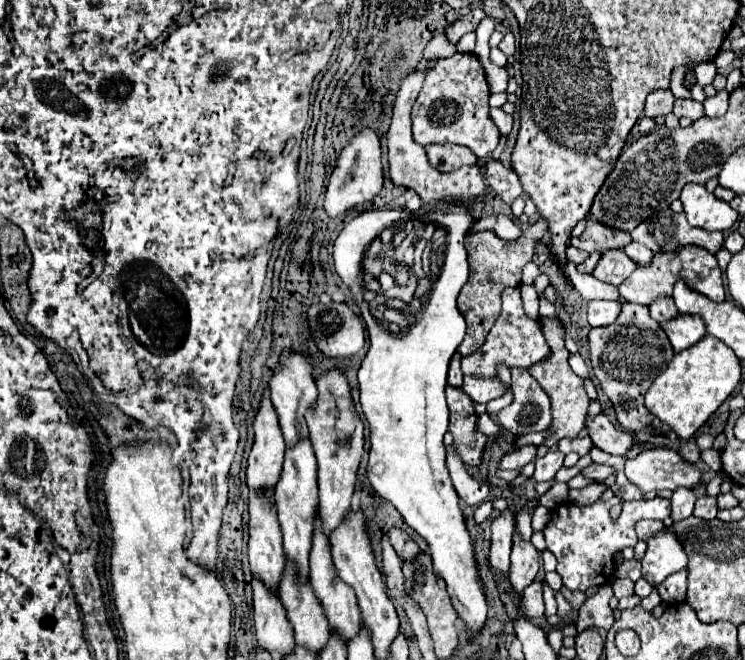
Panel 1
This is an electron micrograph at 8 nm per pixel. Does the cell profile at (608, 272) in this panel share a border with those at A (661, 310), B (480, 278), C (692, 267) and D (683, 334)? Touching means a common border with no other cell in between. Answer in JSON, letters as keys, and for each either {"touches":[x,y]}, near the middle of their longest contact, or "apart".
{"A":"apart","B":"apart","C":{"touches":[628,276]},"D":"apart"}

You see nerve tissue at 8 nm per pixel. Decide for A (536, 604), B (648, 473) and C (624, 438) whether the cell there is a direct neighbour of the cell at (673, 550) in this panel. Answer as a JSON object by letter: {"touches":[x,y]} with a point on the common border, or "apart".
{"A":"apart","B":"apart","C":"apart"}

